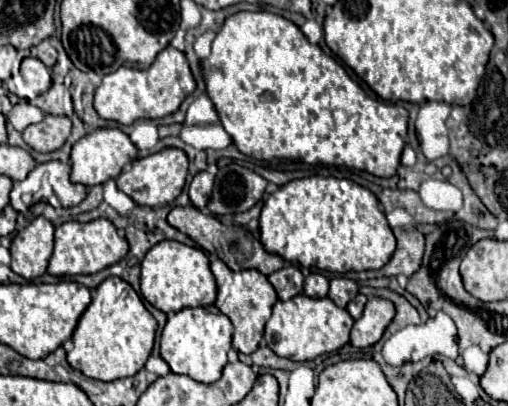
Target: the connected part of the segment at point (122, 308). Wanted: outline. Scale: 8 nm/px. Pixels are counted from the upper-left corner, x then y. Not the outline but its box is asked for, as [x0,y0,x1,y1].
[68,277,156,381]

